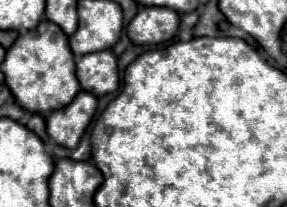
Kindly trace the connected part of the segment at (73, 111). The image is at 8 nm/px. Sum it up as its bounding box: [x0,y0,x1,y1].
[47,91,97,149]

